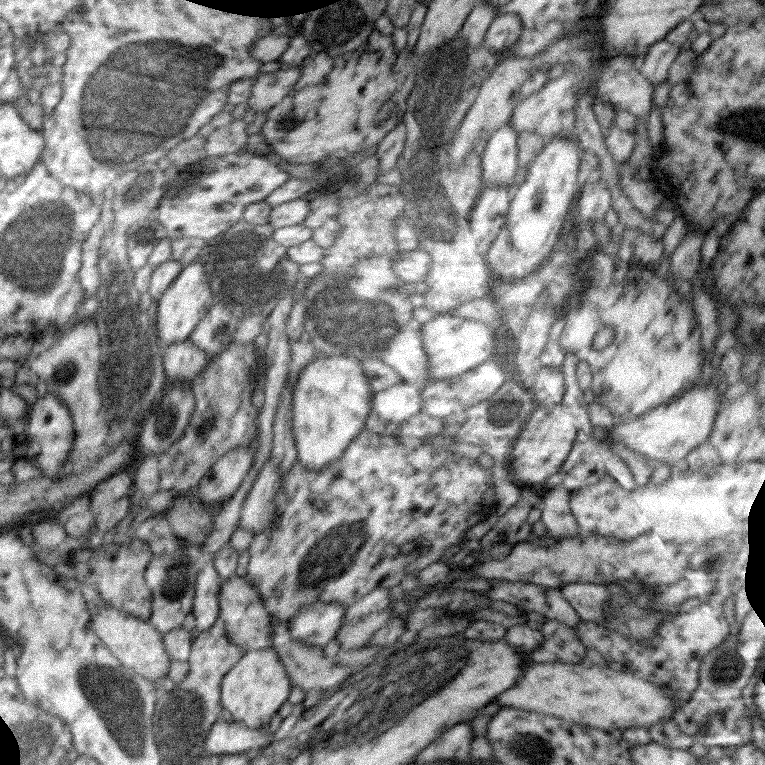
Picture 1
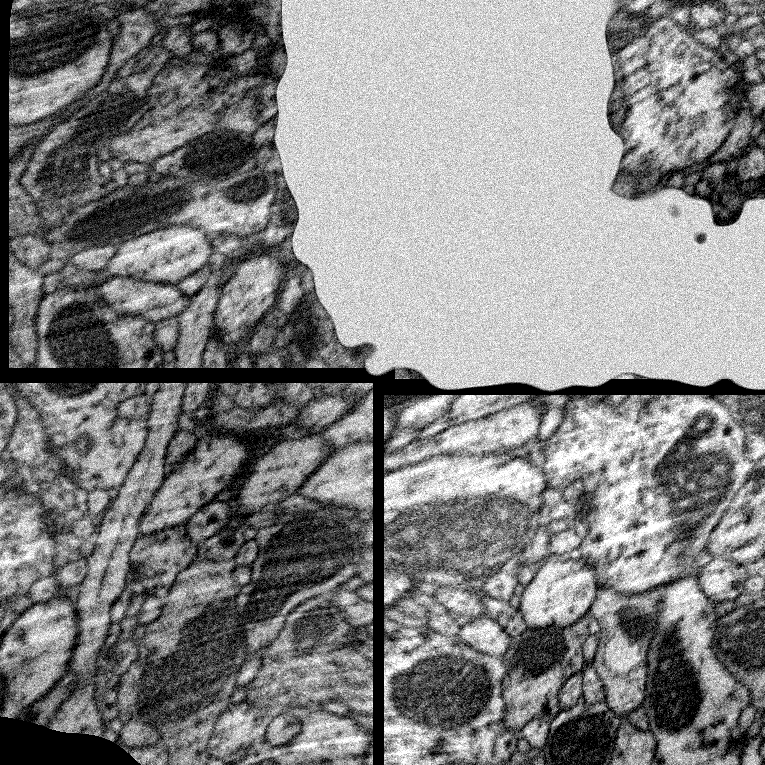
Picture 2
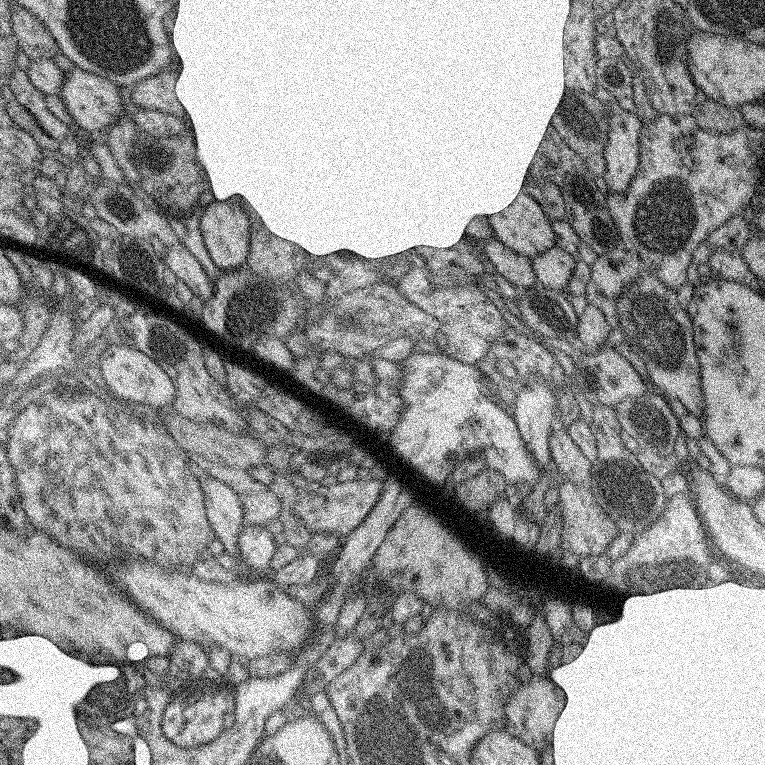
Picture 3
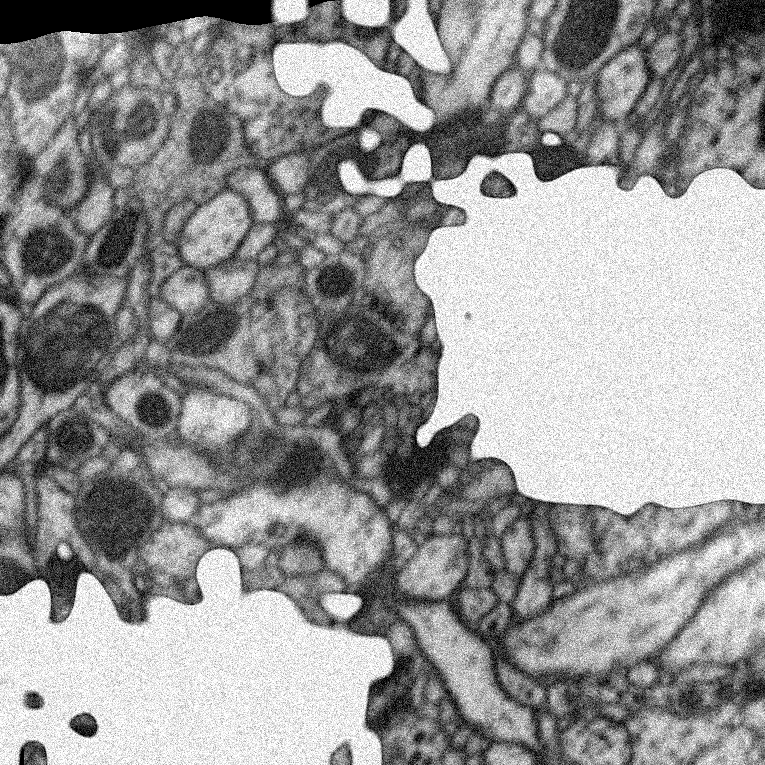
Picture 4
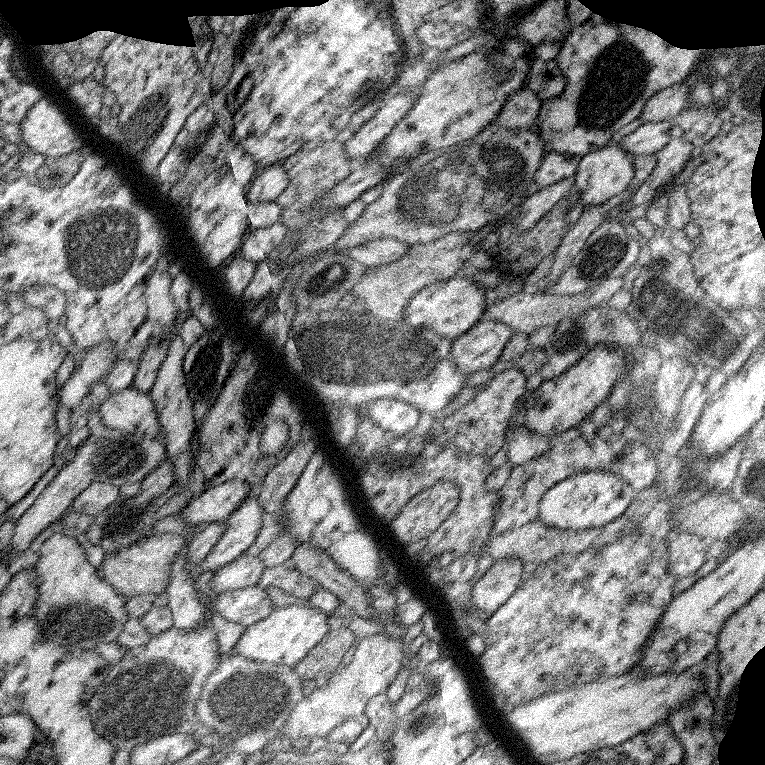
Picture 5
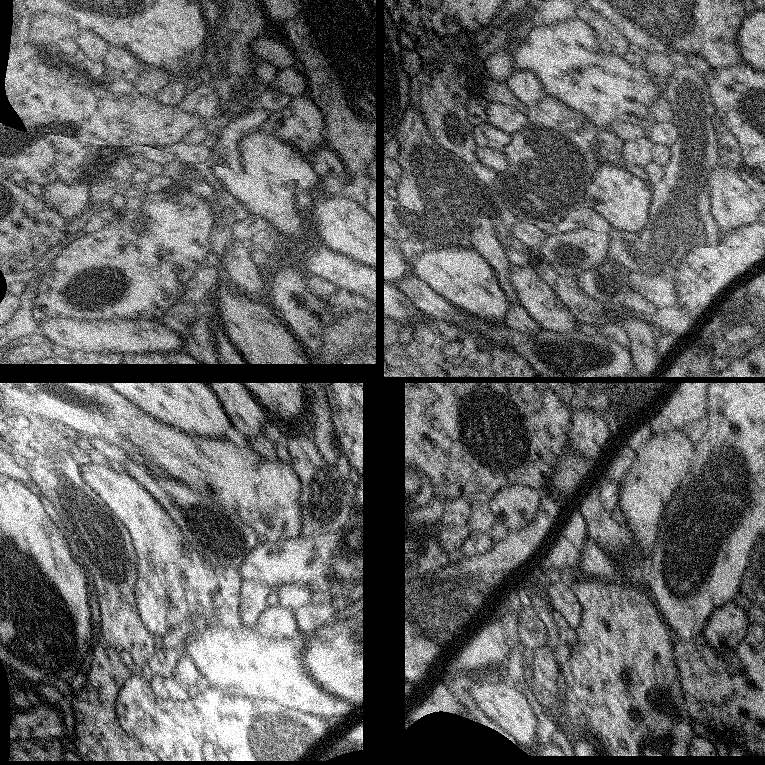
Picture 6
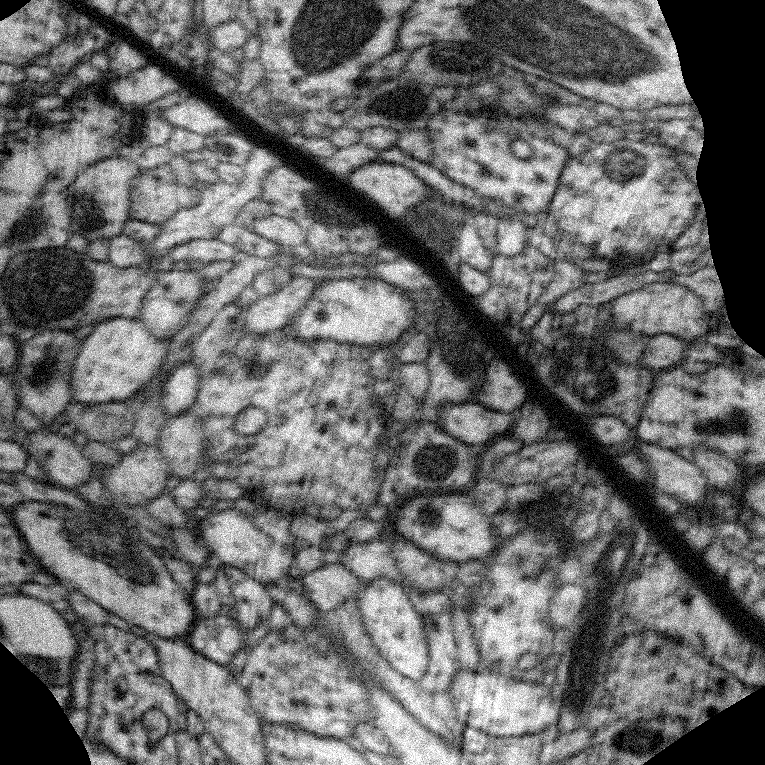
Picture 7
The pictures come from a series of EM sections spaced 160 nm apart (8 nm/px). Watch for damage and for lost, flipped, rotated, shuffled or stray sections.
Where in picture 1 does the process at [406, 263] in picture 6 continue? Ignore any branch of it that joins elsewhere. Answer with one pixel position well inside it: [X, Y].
[455, 344]

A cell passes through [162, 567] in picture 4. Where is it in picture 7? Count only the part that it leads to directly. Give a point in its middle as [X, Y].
[157, 194]

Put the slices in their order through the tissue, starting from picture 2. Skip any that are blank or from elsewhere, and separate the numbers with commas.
2, 6, 1, 7, 5, 3, 4

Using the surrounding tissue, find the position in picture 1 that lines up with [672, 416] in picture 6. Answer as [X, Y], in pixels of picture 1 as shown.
[126, 605]

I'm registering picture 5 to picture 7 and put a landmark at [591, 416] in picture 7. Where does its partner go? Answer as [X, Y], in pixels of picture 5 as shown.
[517, 195]

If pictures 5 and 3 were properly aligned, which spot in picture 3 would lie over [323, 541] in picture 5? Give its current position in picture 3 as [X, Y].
[451, 437]

